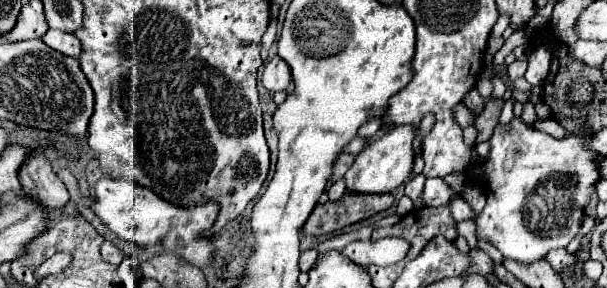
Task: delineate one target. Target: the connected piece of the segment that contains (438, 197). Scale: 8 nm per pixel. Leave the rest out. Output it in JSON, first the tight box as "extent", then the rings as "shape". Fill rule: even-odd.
{"extent":[423,179,457,207],"shape":[[[427,179],[423,189],[423,203],[427,207],[439,207],[449,205],[457,197],[457,191],[453,191],[449,185],[445,185],[443,179]]]}

